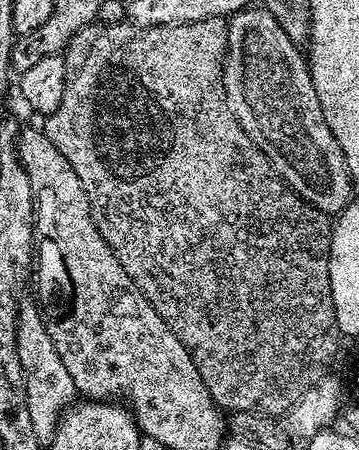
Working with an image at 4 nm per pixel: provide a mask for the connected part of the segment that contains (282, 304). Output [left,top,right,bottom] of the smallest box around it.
[45,16,340,418]

